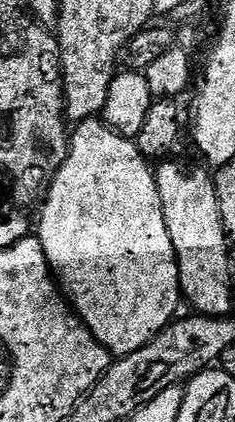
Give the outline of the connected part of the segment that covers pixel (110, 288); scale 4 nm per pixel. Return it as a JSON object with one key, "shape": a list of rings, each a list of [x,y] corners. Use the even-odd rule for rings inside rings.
{"shape":[[[101,117],[89,118],[77,123],[70,136],[70,151],[64,164],[54,173],[54,180],[44,195],[46,207],[42,210],[42,219],[36,222],[36,237],[40,240],[46,263],[50,265],[50,273],[54,275],[65,299],[70,303],[75,314],[82,319],[82,323],[92,332],[94,339],[109,350],[111,355],[121,356],[131,354],[161,334],[162,329],[175,321],[179,313],[180,287],[178,285],[178,261],[172,248],[172,236],[168,236],[168,224],[164,224],[162,211],[162,197],[154,179],[155,171],[150,170],[151,163],[138,150],[137,141],[117,134],[111,126],[107,126]]]}

